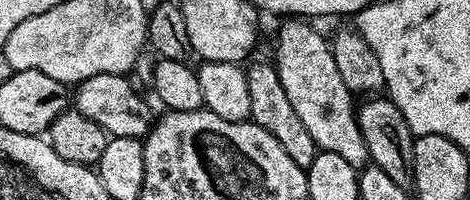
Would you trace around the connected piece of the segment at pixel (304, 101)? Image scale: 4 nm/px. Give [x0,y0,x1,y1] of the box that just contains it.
[274,17,369,169]

